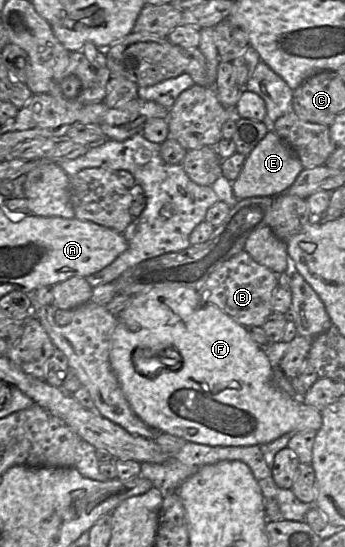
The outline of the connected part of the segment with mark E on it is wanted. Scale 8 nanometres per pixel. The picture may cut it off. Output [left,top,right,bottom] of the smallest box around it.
[232,130,303,200]

